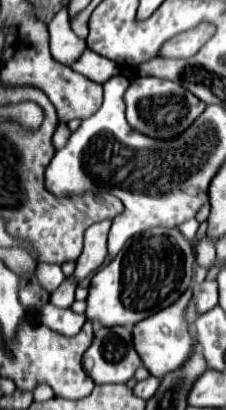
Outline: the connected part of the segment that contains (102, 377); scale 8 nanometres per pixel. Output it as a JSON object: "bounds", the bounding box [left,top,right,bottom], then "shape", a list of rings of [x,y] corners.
{"bounds":[82,327,140,385],"shape":[[[98,327],[90,349],[82,357],[84,371],[96,385],[126,383],[140,363],[132,345],[132,331],[126,327]]]}

